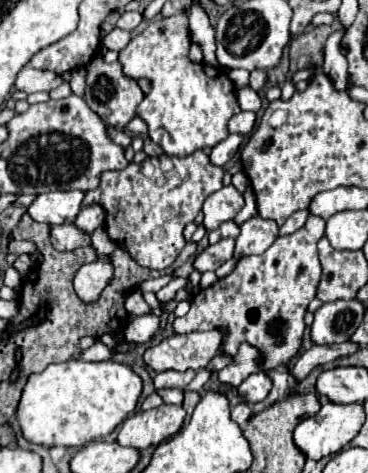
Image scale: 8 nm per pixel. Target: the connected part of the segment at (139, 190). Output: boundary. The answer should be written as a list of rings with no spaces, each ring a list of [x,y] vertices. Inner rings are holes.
[[[196,150],[194,154],[184,156],[184,158],[172,156],[170,160],[174,164],[174,168],[170,172],[162,172],[158,158],[146,158],[142,164],[130,162],[124,170],[104,172],[102,174],[102,180],[100,180],[100,186],[96,190],[90,190],[86,194],[86,200],[84,200],[84,206],[94,204],[94,202],[98,202],[98,204],[104,206],[104,210],[106,210],[106,230],[108,230],[108,236],[120,248],[126,248],[130,252],[130,256],[140,266],[146,266],[150,270],[166,270],[178,258],[180,250],[186,244],[186,240],[182,236],[184,226],[196,218],[196,214],[202,210],[204,200],[212,192],[220,190],[223,186],[225,171],[220,166],[214,166],[210,162],[210,158],[202,150]]]

